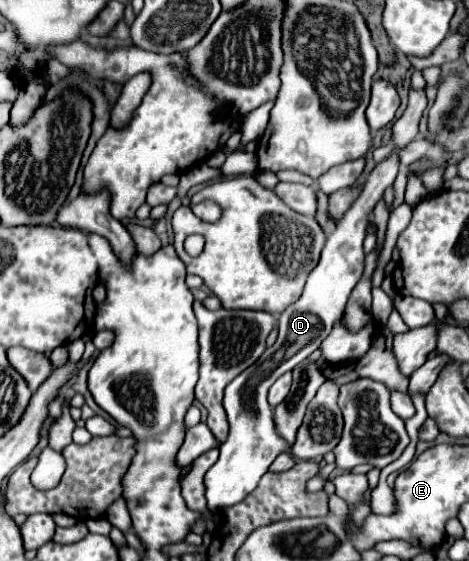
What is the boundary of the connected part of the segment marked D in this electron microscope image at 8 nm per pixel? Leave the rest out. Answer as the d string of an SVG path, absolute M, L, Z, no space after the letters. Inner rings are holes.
M392 152L388 158L376 164L376 168L372 170L372 174L364 184L360 198L352 204L352 208L344 214L344 218L336 222L336 230L326 238L320 262L308 274L302 296L280 314L276 344L266 348L264 354L252 366L248 366L248 370L238 374L238 378L234 378L234 382L226 386L224 410L230 422L230 434L228 434L228 440L220 446L218 462L204 476L204 488L206 488L204 496L212 512L220 512L228 506L244 502L244 498L256 490L260 478L268 472L276 456L286 452L286 442L276 434L276 428L274 428L272 408L268 404L268 388L282 374L290 372L296 364L300 364L306 356L310 356L330 334L334 322L344 314L346 302L354 286L360 282L364 274L362 242L366 236L370 212L374 210L376 202L382 198L384 190L394 182L398 168L400 168L400 158L396 152Z

